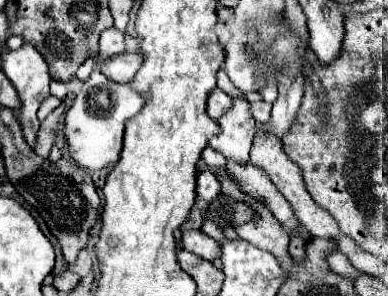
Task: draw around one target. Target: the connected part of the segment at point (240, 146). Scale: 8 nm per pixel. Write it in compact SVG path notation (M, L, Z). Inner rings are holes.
M235 98L229 112L219 120L219 134L209 140L209 146L221 152L225 158L237 162L249 162L249 150L255 136L255 120L249 112L249 104L243 98Z

